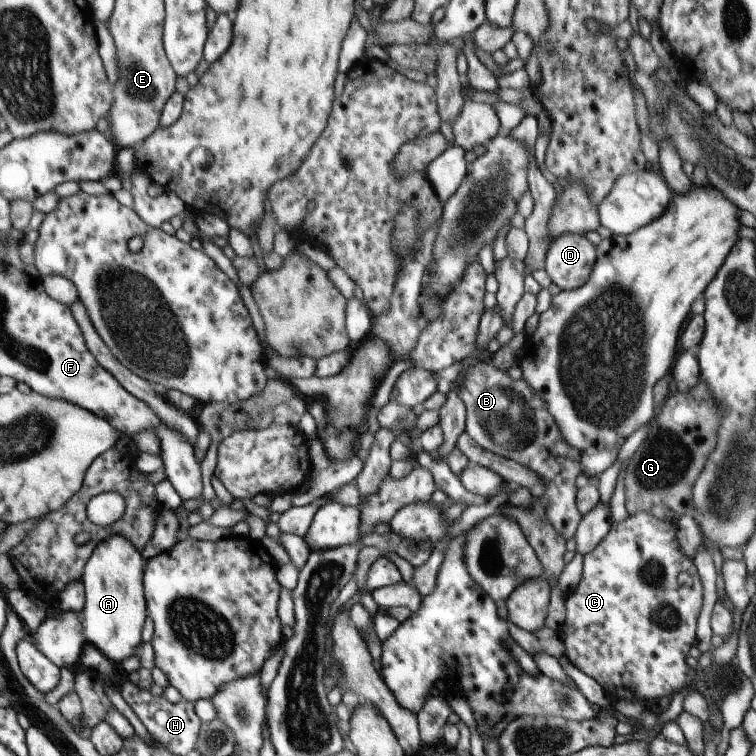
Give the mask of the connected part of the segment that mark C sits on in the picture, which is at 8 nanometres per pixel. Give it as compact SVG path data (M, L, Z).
M634 512L622 522L610 522L607 534L593 548L583 555L582 573L575 588L565 597L565 614L562 625L555 632L561 639L562 655L567 658L577 670L590 676L601 686L610 702L627 700L627 702L647 705L658 699L669 699L671 695L681 691L693 682L694 670L689 659L689 648L695 645L696 618L702 607L702 584L691 557L685 555L675 539L675 525L669 521L662 521L644 512Z

